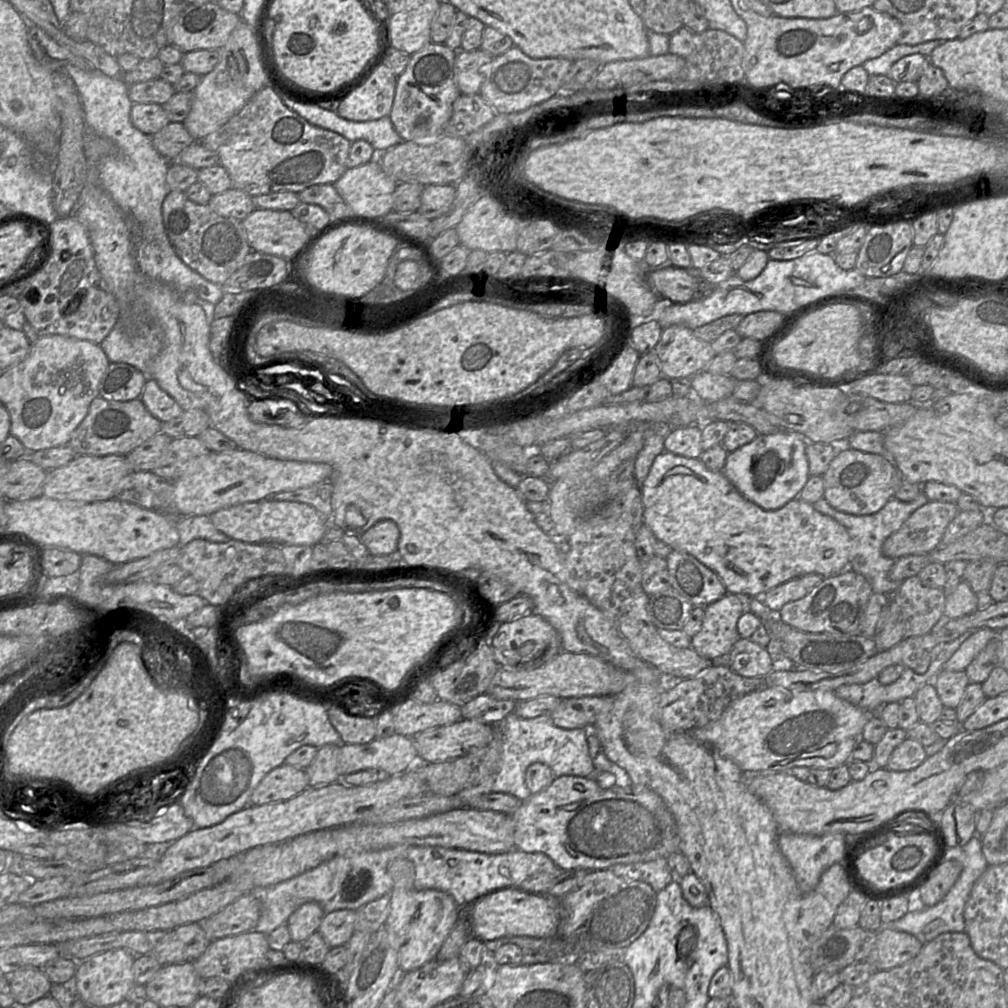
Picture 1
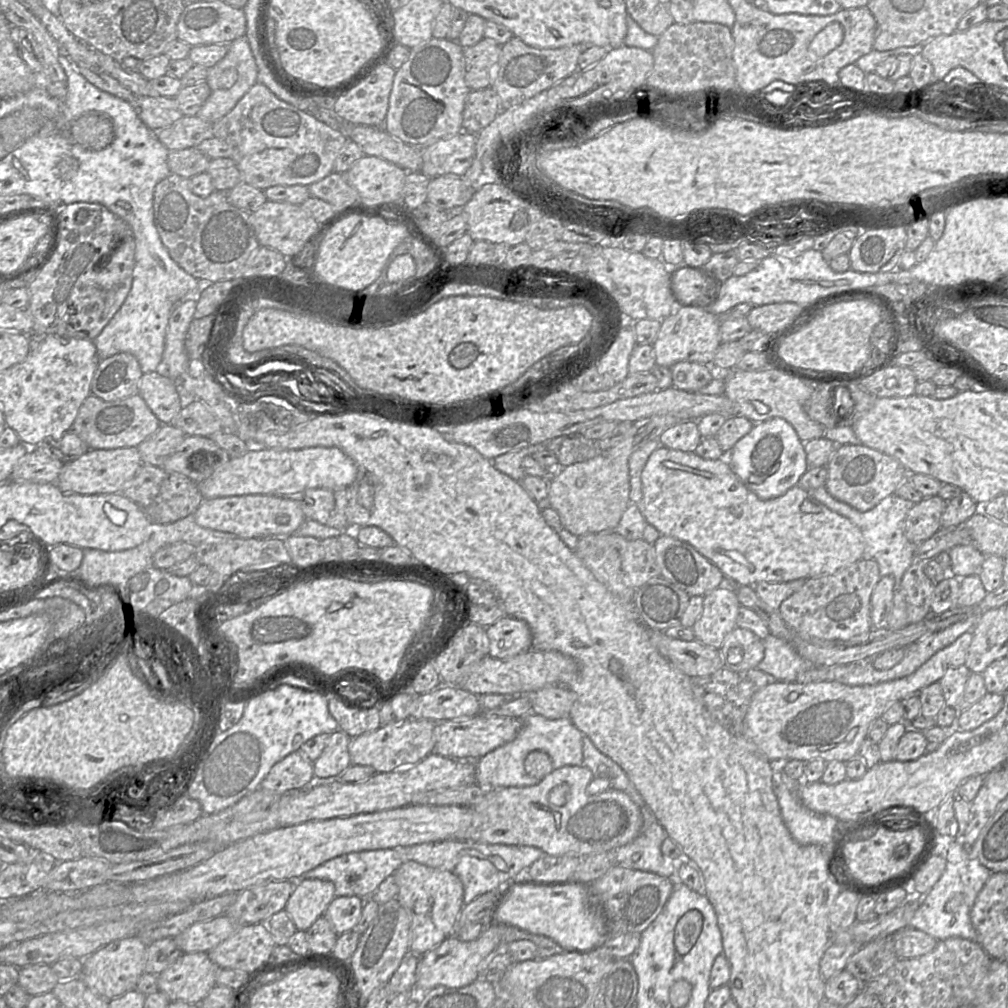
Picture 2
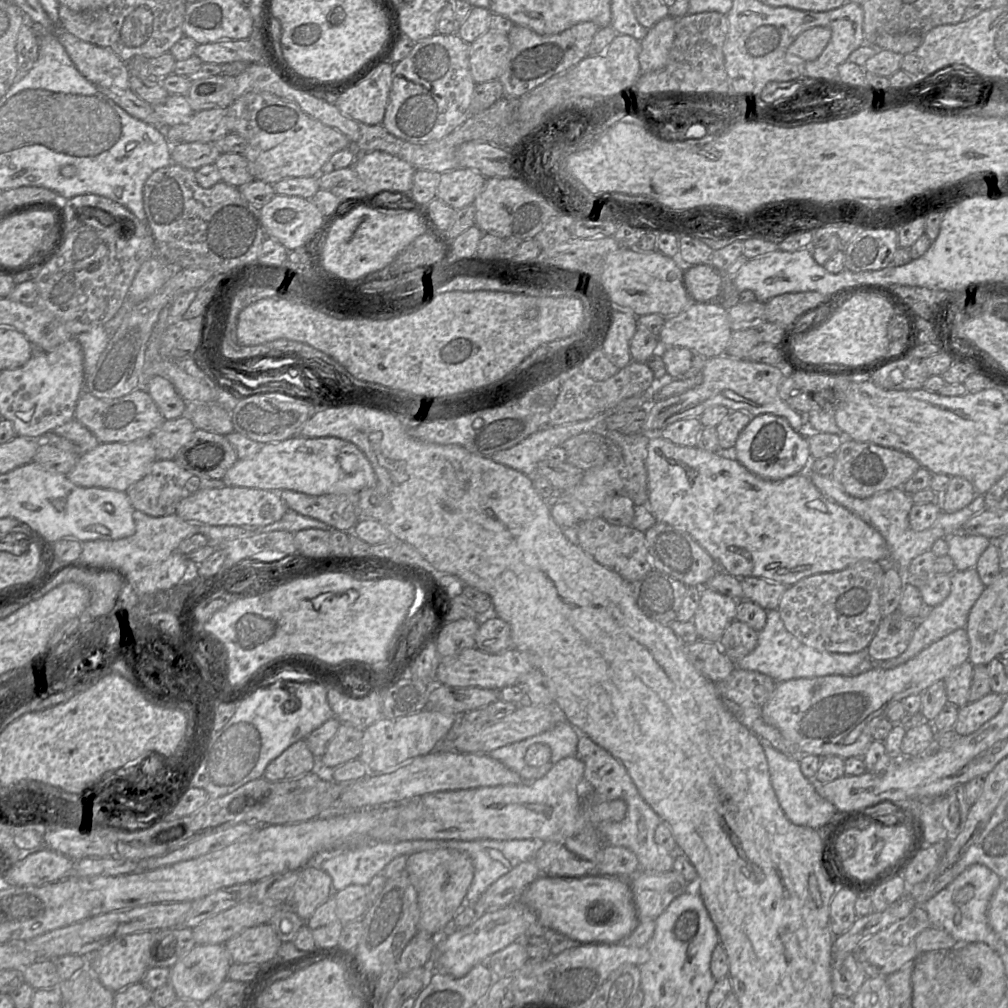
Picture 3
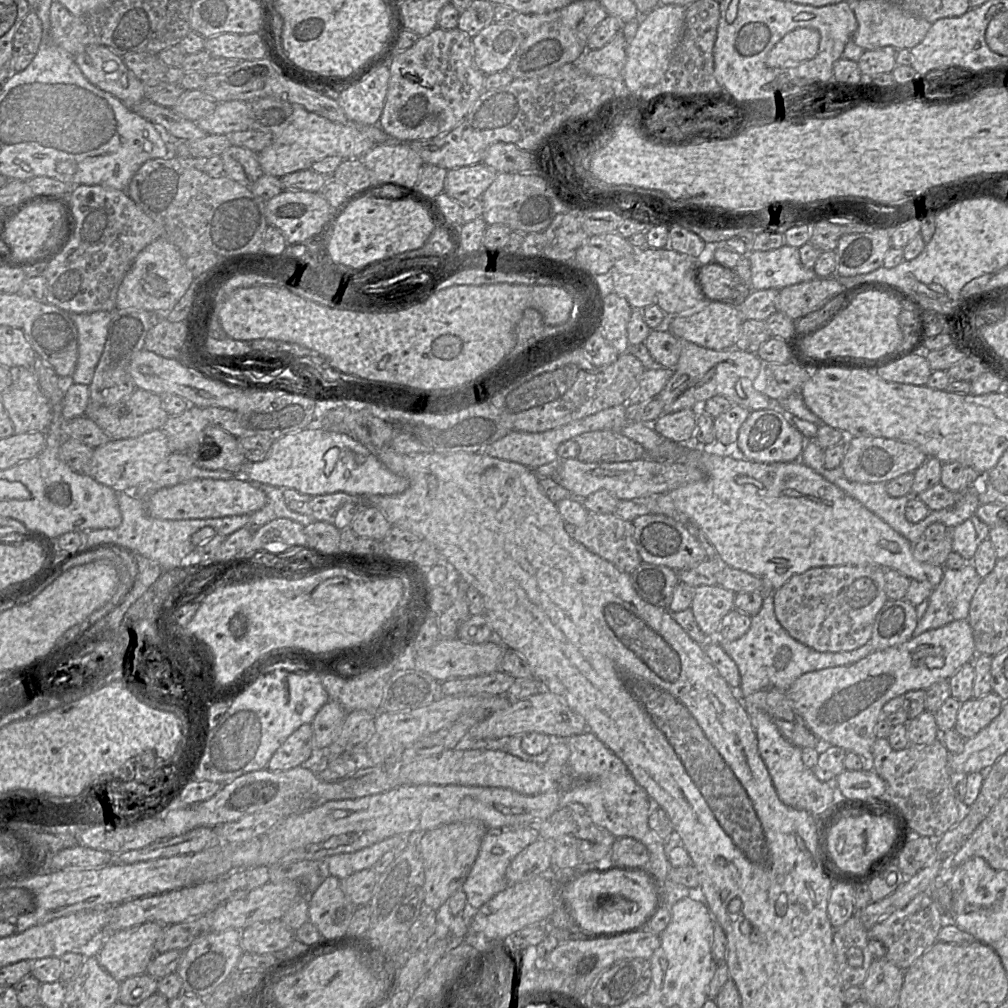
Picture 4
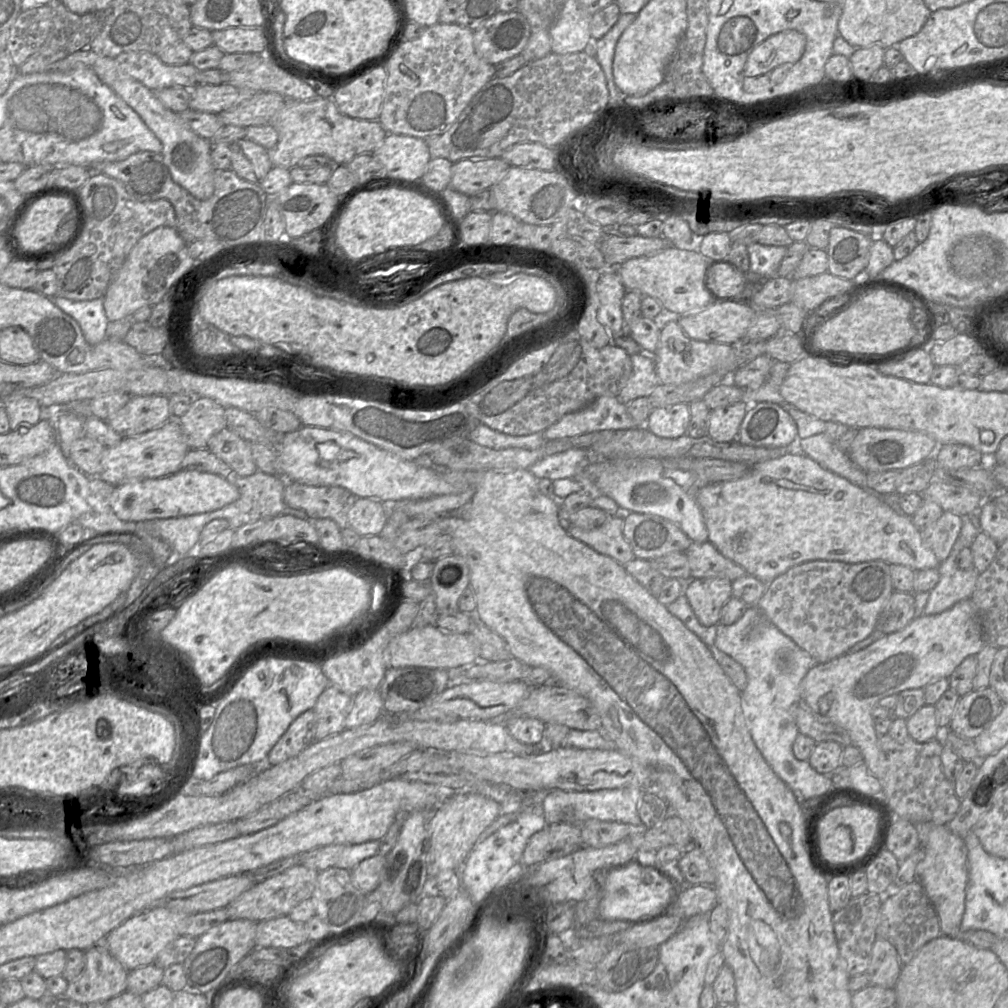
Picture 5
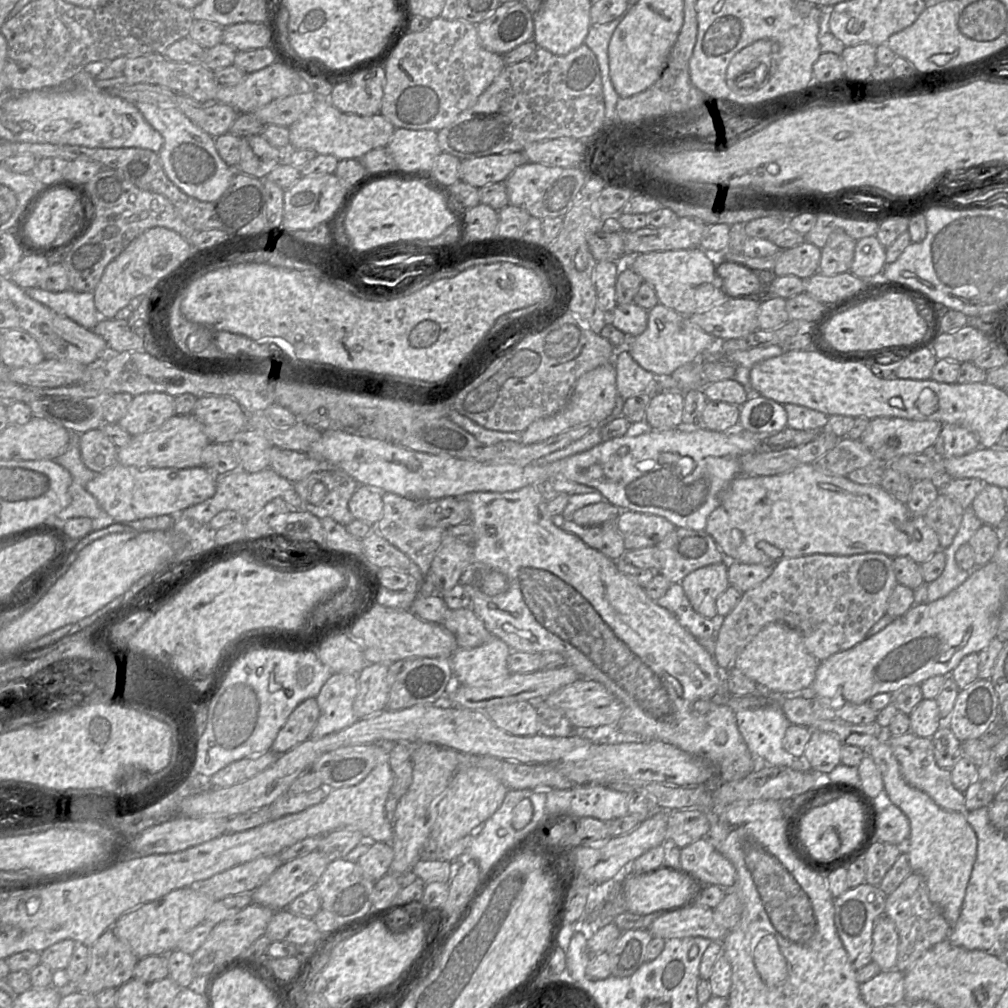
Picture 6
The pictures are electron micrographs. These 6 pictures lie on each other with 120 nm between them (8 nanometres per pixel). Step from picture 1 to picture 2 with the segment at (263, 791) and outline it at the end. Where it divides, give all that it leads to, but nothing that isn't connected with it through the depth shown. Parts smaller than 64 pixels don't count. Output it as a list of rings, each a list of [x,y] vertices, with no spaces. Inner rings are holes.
[[[295,751],[276,763],[260,788],[284,795],[291,790],[300,790],[315,783],[313,762],[310,762],[300,751]]]

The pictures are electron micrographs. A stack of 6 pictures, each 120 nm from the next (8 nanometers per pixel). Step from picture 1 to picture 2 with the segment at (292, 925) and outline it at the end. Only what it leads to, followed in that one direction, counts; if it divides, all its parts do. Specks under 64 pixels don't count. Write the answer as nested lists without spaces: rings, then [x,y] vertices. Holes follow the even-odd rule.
[[[317,878],[304,879],[290,895],[285,911],[296,929],[306,931],[322,916],[335,898],[335,886],[331,881]]]

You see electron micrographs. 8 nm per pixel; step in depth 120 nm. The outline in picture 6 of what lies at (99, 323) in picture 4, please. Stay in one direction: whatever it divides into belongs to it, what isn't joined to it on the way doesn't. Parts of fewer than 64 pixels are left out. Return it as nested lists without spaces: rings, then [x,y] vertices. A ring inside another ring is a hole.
[[[40,287],[24,290],[32,299],[86,329],[92,330],[101,319],[104,319],[95,307],[94,292],[76,292],[71,289],[49,292]]]

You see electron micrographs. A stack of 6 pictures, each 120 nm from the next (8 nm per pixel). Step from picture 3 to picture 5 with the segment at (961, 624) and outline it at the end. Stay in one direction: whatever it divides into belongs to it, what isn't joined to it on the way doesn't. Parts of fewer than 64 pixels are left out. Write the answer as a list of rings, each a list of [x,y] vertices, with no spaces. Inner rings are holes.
[[[959,536],[947,559],[938,567],[939,582],[929,592],[924,615],[939,614],[950,609],[956,603],[971,598],[979,573],[974,567],[970,569],[958,567],[956,557],[963,548],[963,541]]]

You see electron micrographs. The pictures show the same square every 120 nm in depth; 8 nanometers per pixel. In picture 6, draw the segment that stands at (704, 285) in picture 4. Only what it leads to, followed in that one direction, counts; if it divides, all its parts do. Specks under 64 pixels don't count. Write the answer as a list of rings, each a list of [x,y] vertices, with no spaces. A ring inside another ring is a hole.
[[[735,262],[720,264],[718,273],[725,291],[734,297],[757,298],[761,282],[759,278]]]

